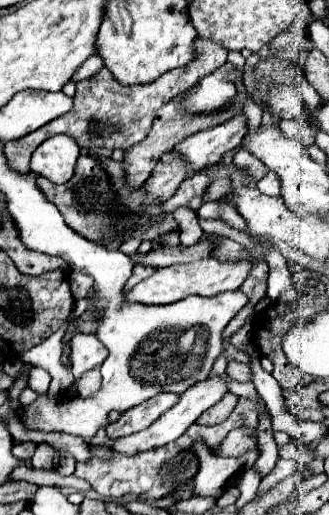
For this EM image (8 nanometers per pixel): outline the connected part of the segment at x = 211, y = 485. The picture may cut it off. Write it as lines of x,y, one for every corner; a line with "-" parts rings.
197,445
197,455
201,461
201,467
199,467
199,473
195,475
195,495
219,499
225,489
225,481
229,477
233,477
237,471
245,467
255,465
255,461
259,459
259,445
251,447
245,455
241,455
241,459
229,457
229,467
227,467
227,459
207,453
205,445

